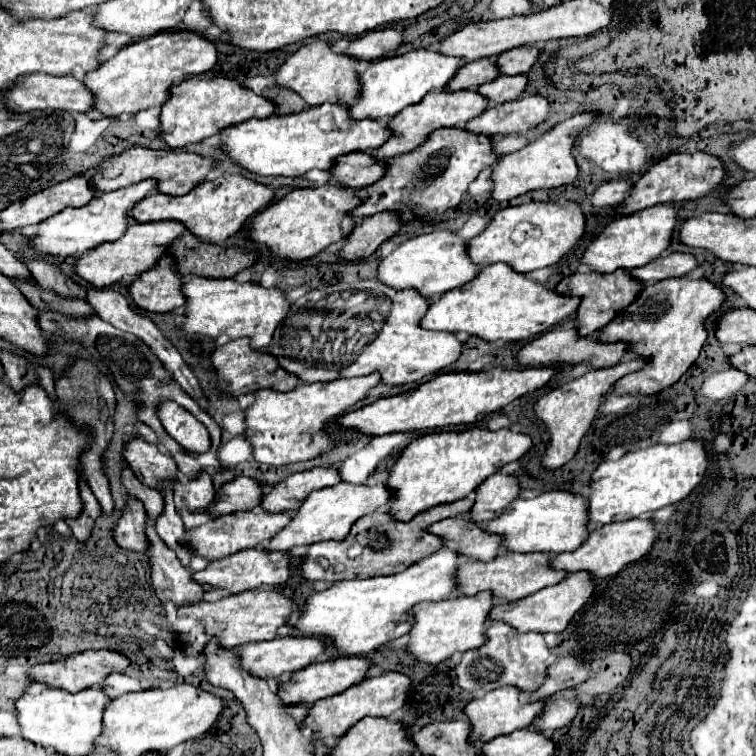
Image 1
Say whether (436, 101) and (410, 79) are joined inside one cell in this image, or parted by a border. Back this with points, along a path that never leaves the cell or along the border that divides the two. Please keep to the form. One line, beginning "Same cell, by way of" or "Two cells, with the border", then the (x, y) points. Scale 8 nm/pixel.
Two cells, with the border (387, 122), (387, 120), (399, 115), (399, 112), (402, 112), (405, 108), (418, 104), (423, 99), (423, 96), (426, 96), (429, 92), (447, 89)

